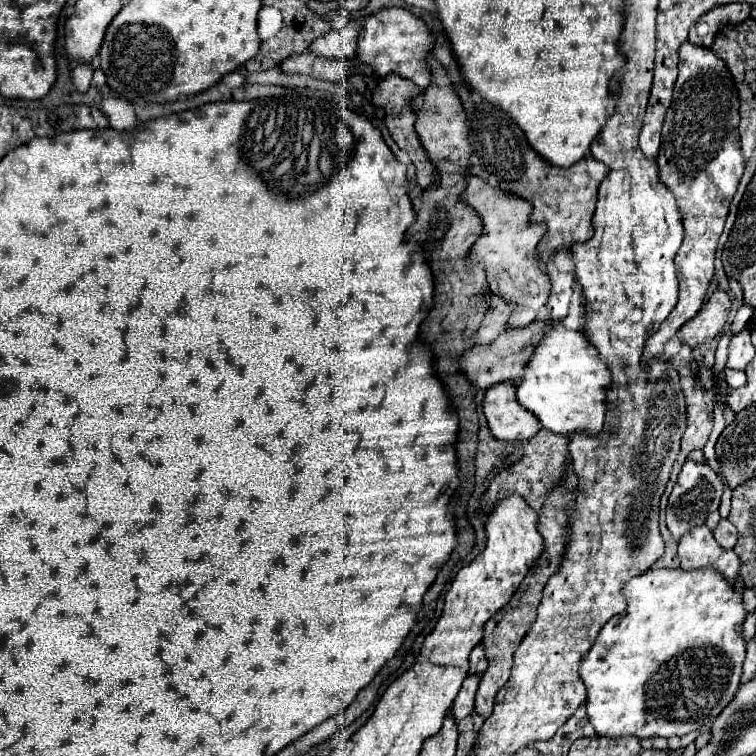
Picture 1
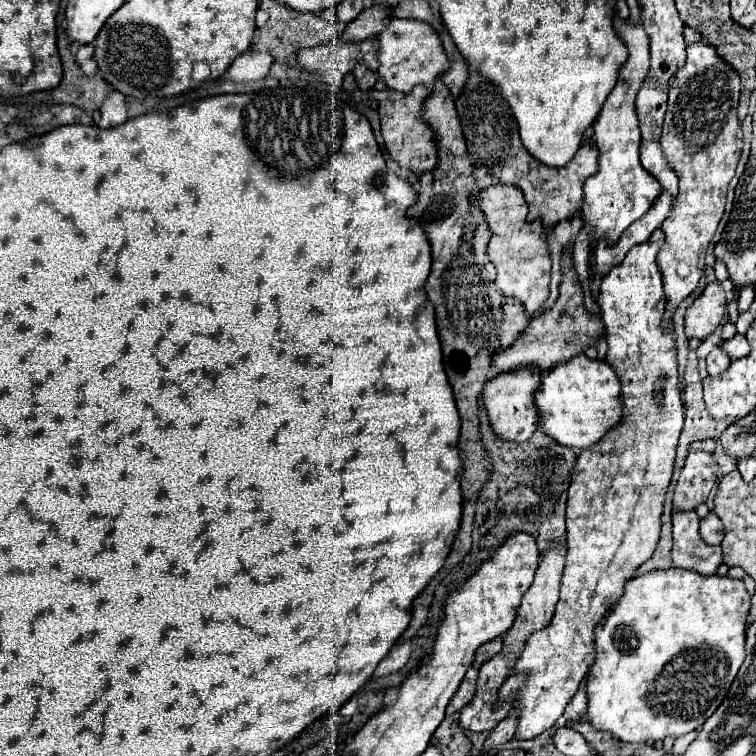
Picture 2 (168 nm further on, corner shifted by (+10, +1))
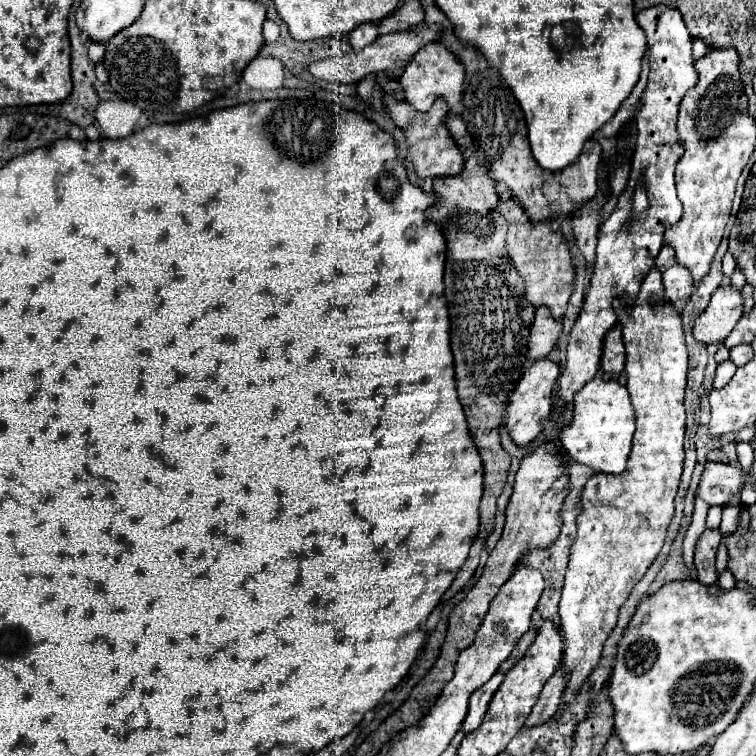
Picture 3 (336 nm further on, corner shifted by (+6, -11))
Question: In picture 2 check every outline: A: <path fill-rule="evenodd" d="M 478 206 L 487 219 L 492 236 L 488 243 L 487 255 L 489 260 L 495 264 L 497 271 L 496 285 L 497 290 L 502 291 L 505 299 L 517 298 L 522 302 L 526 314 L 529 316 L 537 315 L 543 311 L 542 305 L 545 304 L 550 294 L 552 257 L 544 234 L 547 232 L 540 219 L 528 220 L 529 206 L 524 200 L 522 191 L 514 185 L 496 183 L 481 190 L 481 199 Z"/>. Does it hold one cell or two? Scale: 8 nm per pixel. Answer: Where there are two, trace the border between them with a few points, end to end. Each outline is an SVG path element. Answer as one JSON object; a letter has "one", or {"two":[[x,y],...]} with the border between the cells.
{"A":"one"}

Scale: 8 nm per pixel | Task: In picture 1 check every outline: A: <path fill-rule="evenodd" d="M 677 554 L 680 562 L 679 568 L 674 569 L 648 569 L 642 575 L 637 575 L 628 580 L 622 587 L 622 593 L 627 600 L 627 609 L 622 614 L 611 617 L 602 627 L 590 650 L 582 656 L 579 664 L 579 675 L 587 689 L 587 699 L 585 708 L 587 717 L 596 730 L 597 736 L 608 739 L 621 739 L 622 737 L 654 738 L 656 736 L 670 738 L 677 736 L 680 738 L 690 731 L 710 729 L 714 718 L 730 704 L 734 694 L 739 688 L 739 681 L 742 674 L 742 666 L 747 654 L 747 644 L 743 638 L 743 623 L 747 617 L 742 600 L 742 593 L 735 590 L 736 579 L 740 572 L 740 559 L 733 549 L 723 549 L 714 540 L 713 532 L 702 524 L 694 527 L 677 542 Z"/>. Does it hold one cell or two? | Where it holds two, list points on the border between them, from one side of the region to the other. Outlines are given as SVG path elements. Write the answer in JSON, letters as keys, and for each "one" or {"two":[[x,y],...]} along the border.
{"A":{"two":[[679,568],[684,570],[702,567],[713,568],[733,586]]}}

